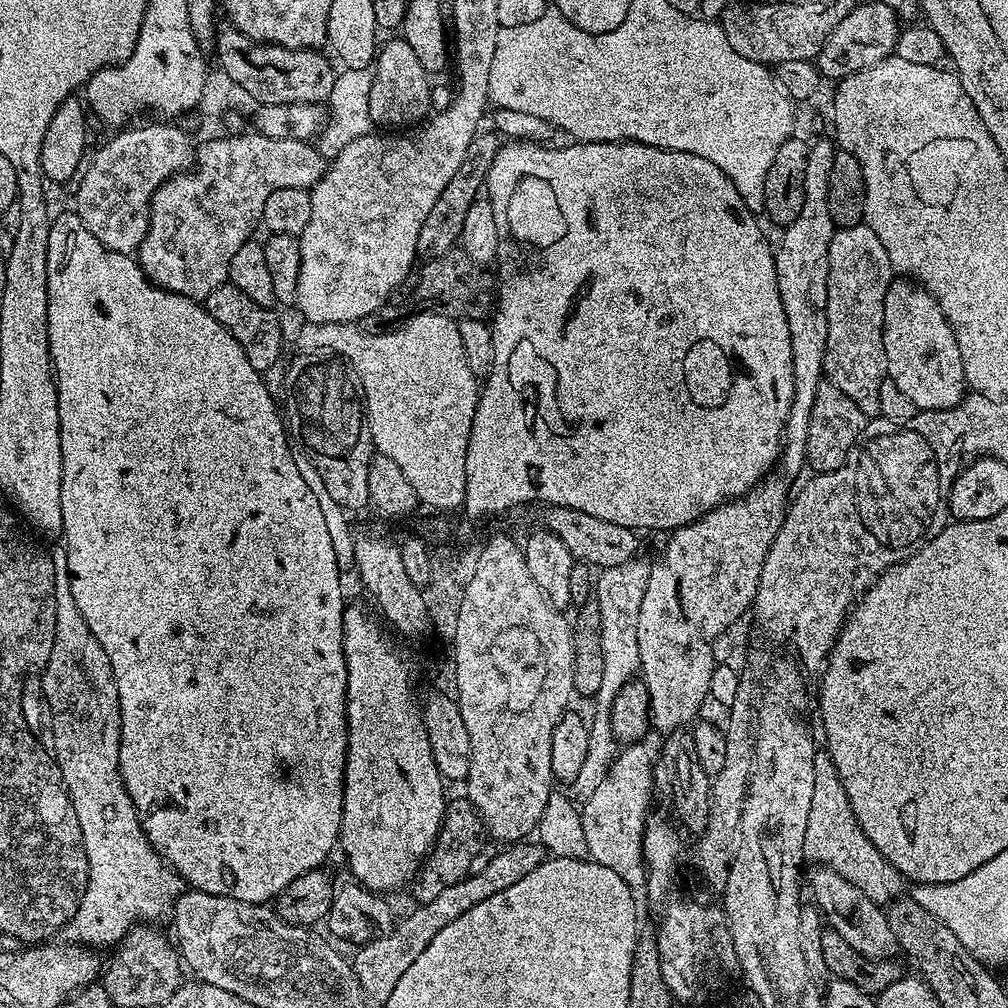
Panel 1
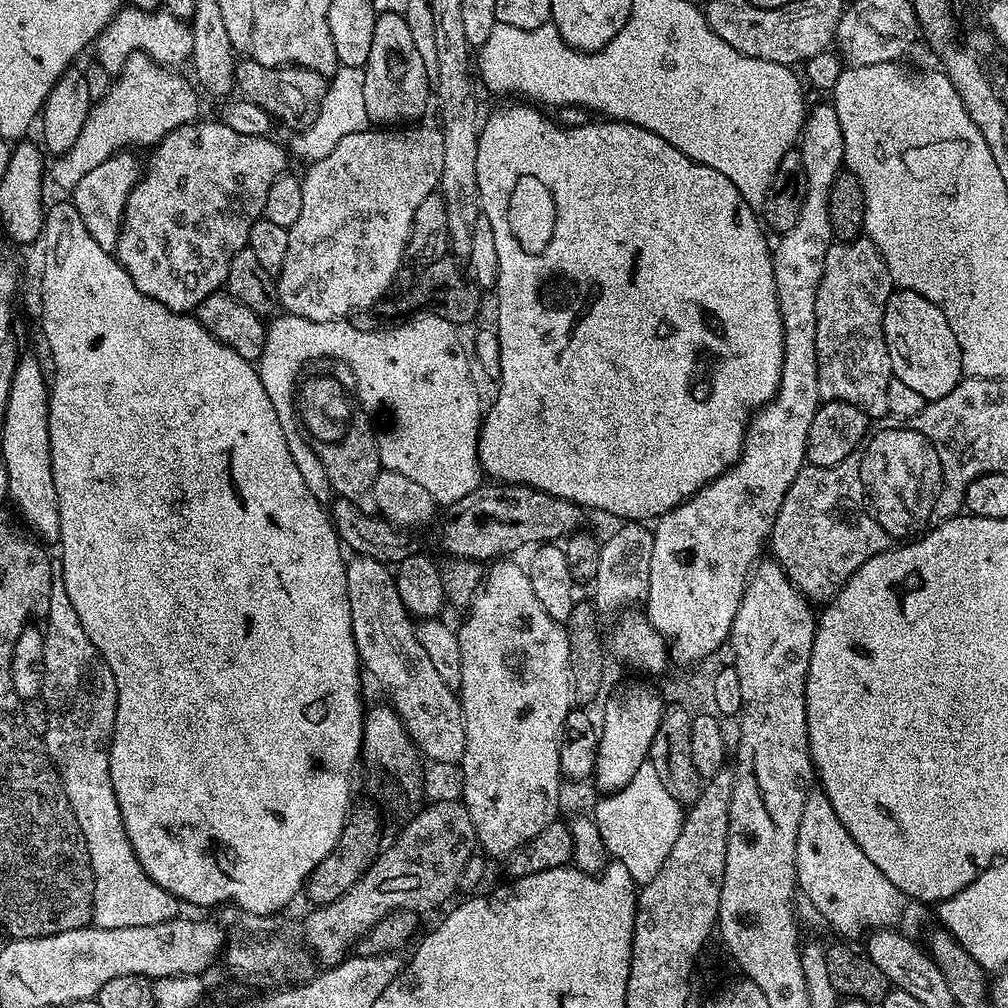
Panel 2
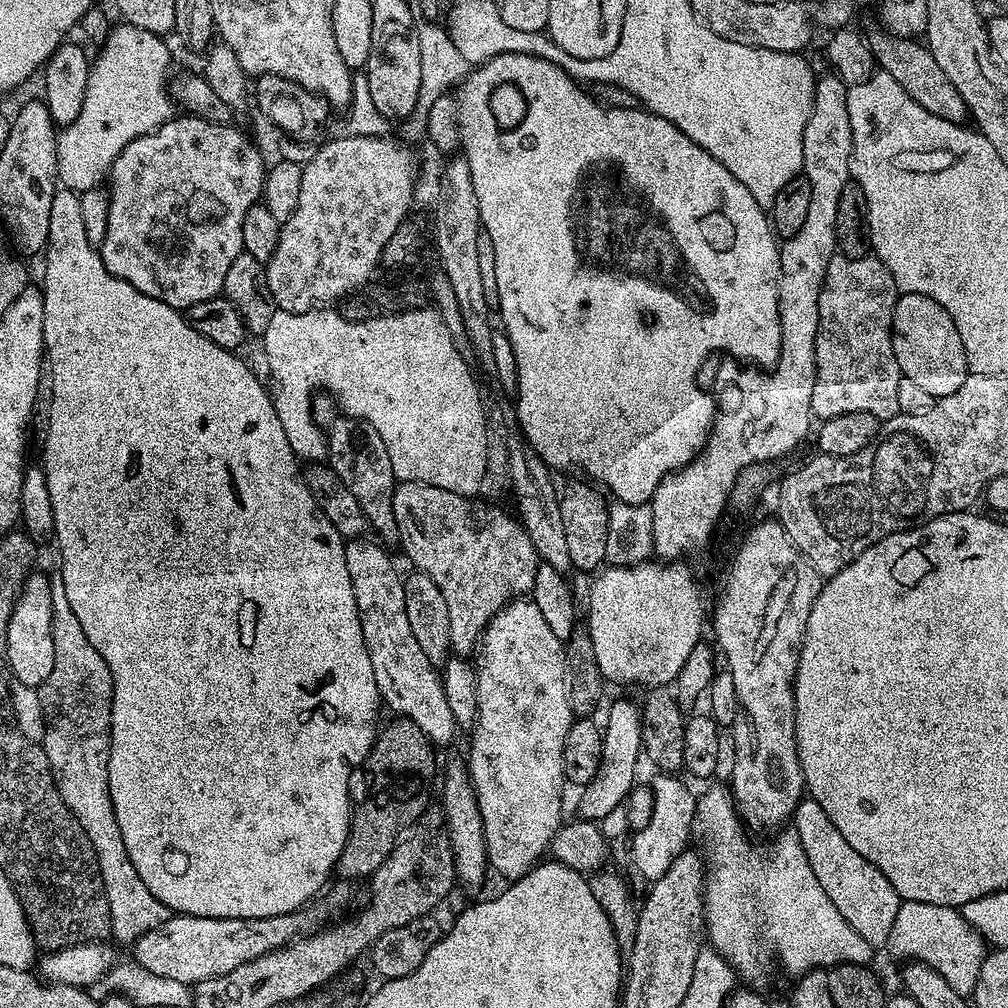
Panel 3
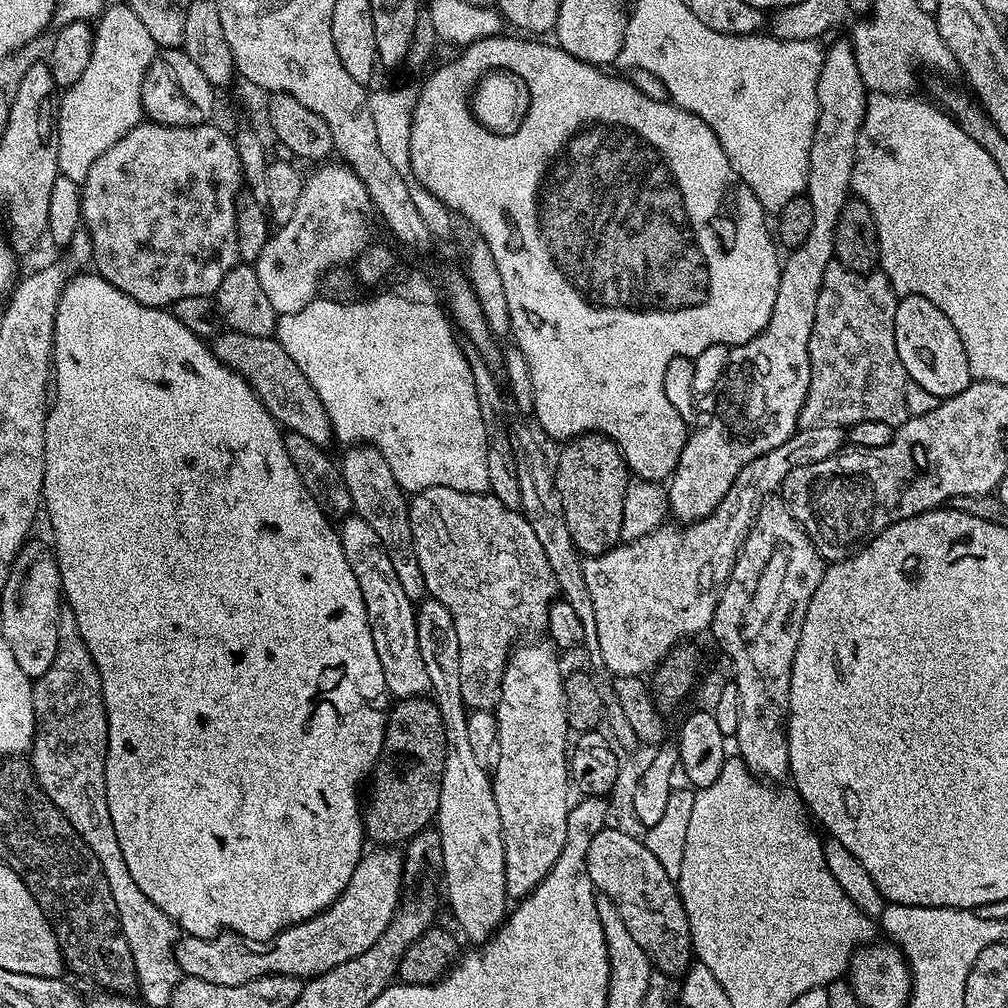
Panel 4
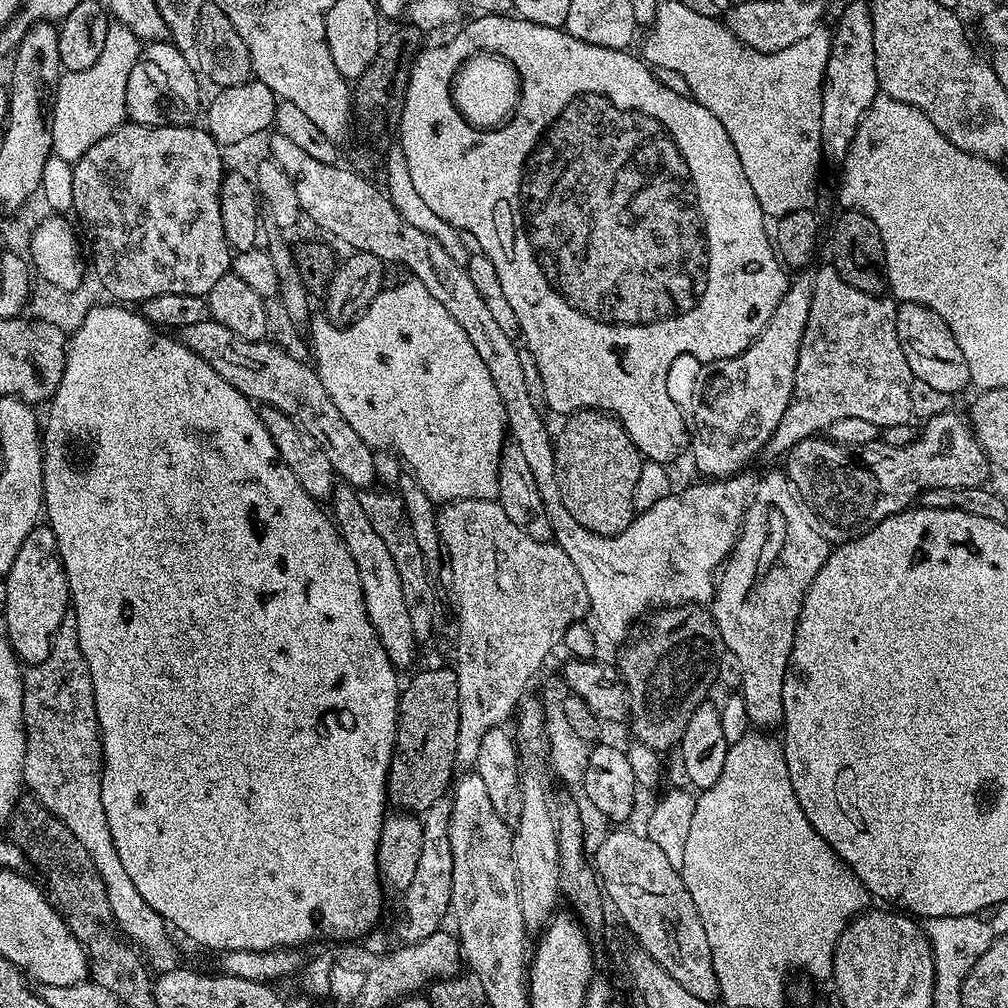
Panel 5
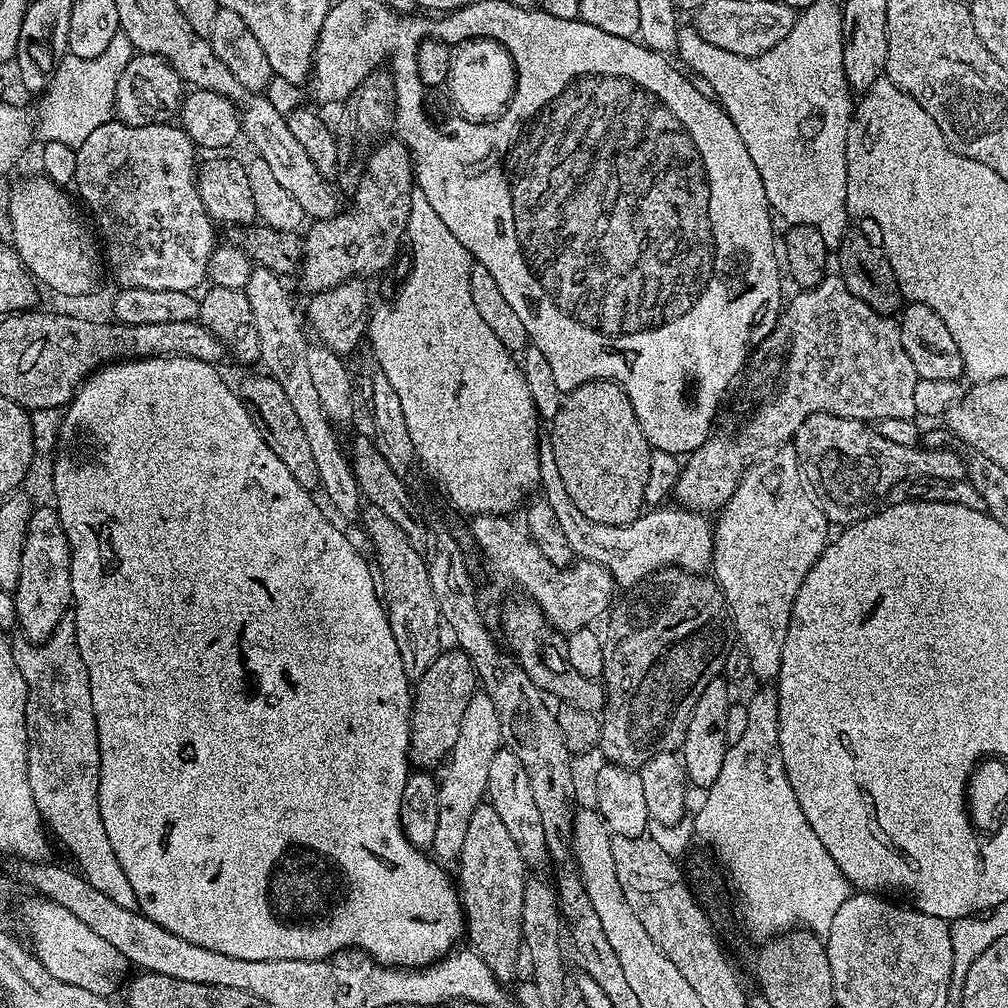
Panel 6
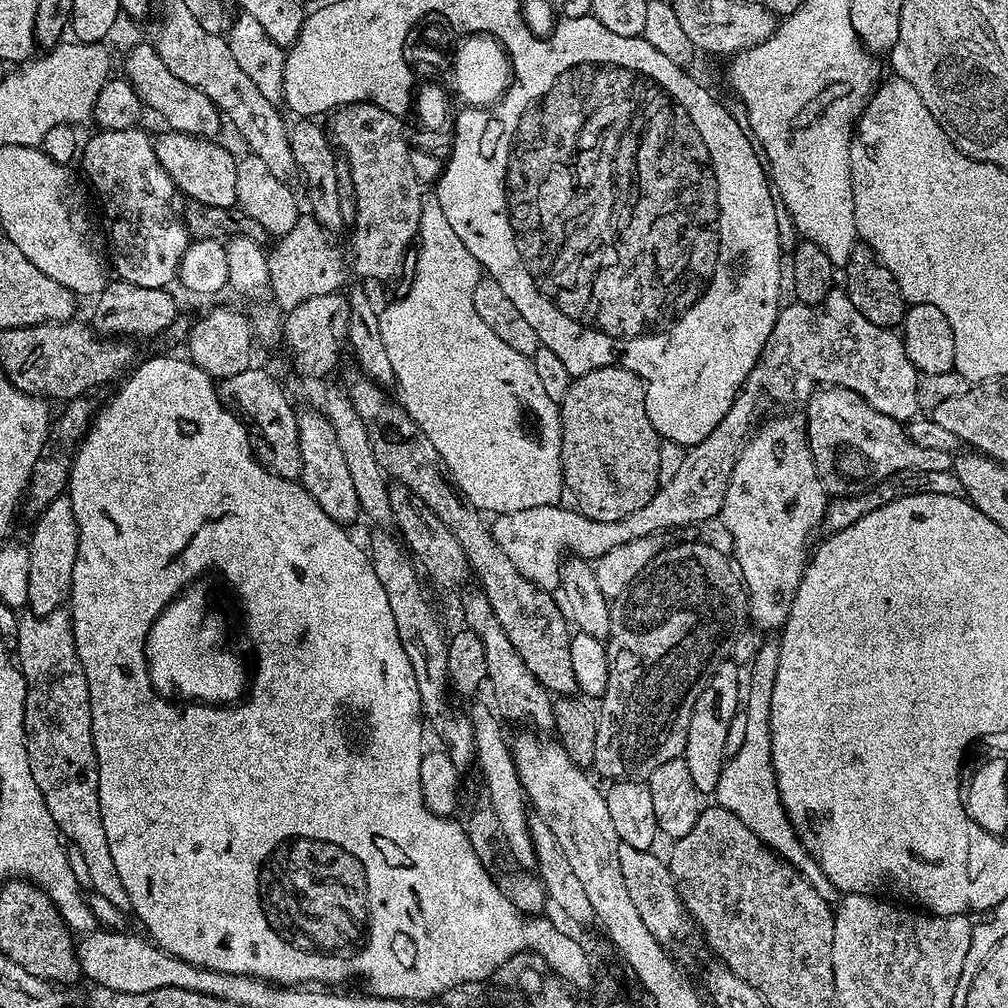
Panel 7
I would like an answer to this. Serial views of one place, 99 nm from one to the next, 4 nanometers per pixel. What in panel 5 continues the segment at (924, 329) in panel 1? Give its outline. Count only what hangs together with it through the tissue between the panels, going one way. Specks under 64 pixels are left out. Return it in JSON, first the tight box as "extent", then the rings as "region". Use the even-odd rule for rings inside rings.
{"extent":[896,303,970,394],"region":[[[901,303],[896,310],[898,322],[898,342],[902,342],[902,354],[906,354],[906,362],[910,362],[913,377],[938,390],[946,390],[959,394],[964,387],[969,387],[970,370],[966,366],[966,358],[962,358],[962,350],[958,350],[958,342],[954,342],[954,334],[934,310],[921,304]]]}

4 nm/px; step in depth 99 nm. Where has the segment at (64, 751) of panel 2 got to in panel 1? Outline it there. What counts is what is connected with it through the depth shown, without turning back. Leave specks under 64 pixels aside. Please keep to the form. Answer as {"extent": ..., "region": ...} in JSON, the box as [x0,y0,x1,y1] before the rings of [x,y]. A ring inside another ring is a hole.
{"extent":[42,554,182,946],"region":[[[60,554],[54,560],[54,650],[42,669],[42,687],[47,715],[52,720],[52,744],[50,751],[64,779],[74,814],[78,814],[78,826],[82,826],[82,842],[86,846],[88,863],[88,885],[76,916],[71,922],[71,931],[76,931],[75,939],[85,946],[96,944],[115,945],[135,924],[160,922],[171,913],[182,891],[182,881],[177,872],[156,851],[142,830],[134,802],[122,782],[118,766],[118,746],[120,745],[120,695],[114,682],[114,670],[106,650],[90,634],[82,610],[74,606],[74,594],[70,590],[68,558]]]}

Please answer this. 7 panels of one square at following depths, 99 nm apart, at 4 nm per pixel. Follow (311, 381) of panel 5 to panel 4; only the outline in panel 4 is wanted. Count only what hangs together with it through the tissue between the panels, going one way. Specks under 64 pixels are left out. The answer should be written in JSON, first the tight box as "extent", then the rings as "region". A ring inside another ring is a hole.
{"extent":[210,330,333,445],"region":[[[224,330],[211,341],[210,347],[223,364],[248,383],[277,424],[288,432],[302,434],[302,438],[310,438],[310,442],[327,445],[328,436],[333,435],[330,418],[314,386],[310,386],[306,374],[298,370],[298,366],[292,361],[290,354],[286,354],[279,340],[272,336],[251,336]]]}

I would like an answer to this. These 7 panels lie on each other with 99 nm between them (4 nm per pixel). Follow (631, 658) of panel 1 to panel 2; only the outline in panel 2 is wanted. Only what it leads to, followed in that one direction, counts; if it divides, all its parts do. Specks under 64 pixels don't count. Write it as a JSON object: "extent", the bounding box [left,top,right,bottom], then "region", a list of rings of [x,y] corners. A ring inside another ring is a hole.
{"extent":[594,522,654,613],"region":[[[624,522],[620,529],[600,546],[598,574],[594,581],[596,596],[594,603],[601,613],[614,612],[626,604],[643,597],[648,590],[650,578],[650,554],[654,554],[652,528],[640,522]]]}

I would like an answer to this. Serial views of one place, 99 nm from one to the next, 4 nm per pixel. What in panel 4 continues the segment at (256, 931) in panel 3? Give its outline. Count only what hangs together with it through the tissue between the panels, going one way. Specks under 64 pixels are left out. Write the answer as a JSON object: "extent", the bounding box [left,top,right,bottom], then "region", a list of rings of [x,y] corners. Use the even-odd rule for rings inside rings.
{"extent":[176,846,406,986],"region":[[[396,846],[373,847],[371,850],[365,851],[364,855],[360,857],[358,866],[354,866],[354,874],[350,874],[350,882],[346,882],[346,890],[342,890],[340,897],[326,910],[319,912],[314,918],[310,918],[306,922],[298,922],[294,926],[290,926],[286,930],[274,934],[268,940],[251,940],[245,936],[238,935],[236,932],[221,932],[218,936],[211,936],[209,940],[184,934],[176,941],[176,961],[184,976],[202,978],[202,982],[218,982],[218,986],[242,986],[242,982],[250,982],[254,978],[262,978],[263,976],[299,976],[301,978],[321,976],[326,970],[330,970],[342,962],[350,962],[350,958],[358,958],[358,954],[362,954],[365,950],[370,950],[370,946],[374,946],[374,942],[378,942],[378,938],[382,938],[386,926],[390,926],[390,922],[394,918],[397,908],[399,908],[402,903],[400,887],[402,887],[404,883],[406,883],[406,877],[404,874],[404,857],[401,849]]]}

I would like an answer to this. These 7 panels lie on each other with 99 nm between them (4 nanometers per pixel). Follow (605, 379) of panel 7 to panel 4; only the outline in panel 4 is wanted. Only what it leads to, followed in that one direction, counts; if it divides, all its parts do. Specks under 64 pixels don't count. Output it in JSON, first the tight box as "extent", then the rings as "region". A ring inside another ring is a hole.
{"extent":[555,432,630,557],"region":[[[585,432],[563,445],[560,461],[555,461],[557,492],[561,498],[566,529],[576,551],[585,557],[601,556],[621,543],[622,498],[630,483],[628,463],[620,448],[609,436]]]}

